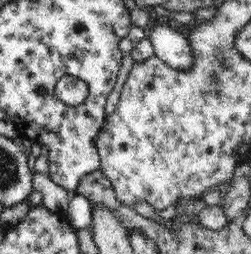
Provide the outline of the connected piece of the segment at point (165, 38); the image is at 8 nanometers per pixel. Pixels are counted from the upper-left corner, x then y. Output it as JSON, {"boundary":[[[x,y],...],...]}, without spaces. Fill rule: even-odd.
{"boundary":[[[162,20],[153,21],[149,25],[146,37],[150,39],[155,56],[161,64],[174,70],[186,70],[192,66],[195,57],[191,52],[188,37],[168,27]]]}

